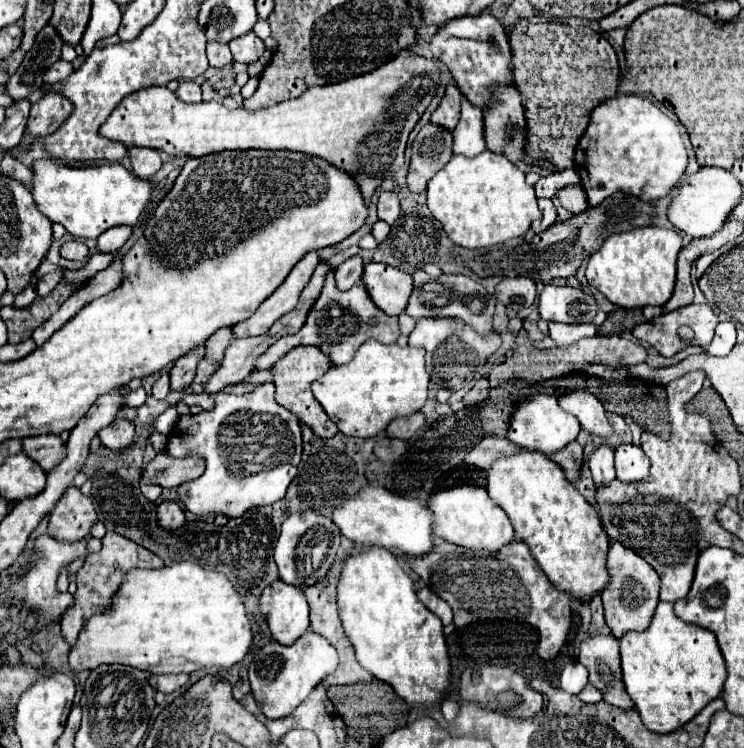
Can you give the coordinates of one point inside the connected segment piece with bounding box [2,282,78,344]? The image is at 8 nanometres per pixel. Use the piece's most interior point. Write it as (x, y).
(21, 323)

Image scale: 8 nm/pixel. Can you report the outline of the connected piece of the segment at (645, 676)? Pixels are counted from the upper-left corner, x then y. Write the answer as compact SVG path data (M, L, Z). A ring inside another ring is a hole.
M670 602L658 604L654 618L644 632L626 632L618 644L624 688L640 712L644 726L652 732L674 732L722 692L726 666L716 636L706 628L676 618Z

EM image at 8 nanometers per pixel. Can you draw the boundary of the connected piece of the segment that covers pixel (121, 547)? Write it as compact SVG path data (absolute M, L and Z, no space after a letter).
M106 532L106 536L102 538L102 550L98 554L86 556L84 564L86 566L82 566L76 576L78 590L74 594L74 606L70 606L64 614L64 618L60 620L60 630L62 630L62 636L68 642L68 646L76 644L80 630L84 628L84 624L88 622L88 618L92 614L102 614L102 612L110 610L112 598L116 596L128 570L132 570L132 568L162 568L164 566L160 556L148 552L144 546L120 536L118 532Z

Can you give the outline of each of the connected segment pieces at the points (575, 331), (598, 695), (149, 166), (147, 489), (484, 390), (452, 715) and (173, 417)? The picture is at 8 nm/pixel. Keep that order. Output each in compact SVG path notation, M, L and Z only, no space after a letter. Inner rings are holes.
M550 322L550 338L554 340L556 346L570 346L578 342L584 336L596 336L596 326L594 324L558 324Z
M588 684L588 686L578 694L578 698L580 698L582 702L586 702L586 704L596 704L596 702L602 700L602 693L598 688L594 688L592 684Z
M130 146L128 148L128 156L130 156L130 162L132 162L134 174L138 178L144 178L144 180L148 180L162 166L162 158L160 158L160 152L156 148Z
M140 480L140 490L142 490L142 494L150 500L150 502L156 502L158 500L158 496L160 496L160 492L162 492L162 488L158 486L158 484L148 484L148 480Z
M478 378L474 388L464 396L464 404L470 406L470 404L478 404L478 402L484 402L488 398L488 380L486 378Z
M445 699L440 706L440 710L447 722L452 722L458 715L460 705L451 699Z
M170 404L160 416L156 416L154 420L154 432L160 432L160 434L168 434L174 424L178 422L178 412L176 412L176 406L178 404Z

